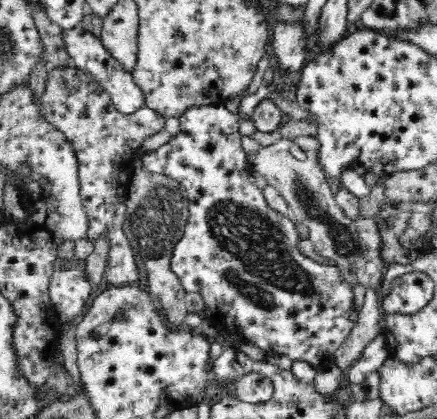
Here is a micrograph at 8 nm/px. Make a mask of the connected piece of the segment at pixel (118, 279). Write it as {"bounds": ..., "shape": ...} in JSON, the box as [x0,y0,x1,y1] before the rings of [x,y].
{"bounds":[41,66,165,284],"shape":[[[78,66],[66,70],[49,68],[41,105],[46,120],[67,136],[77,152],[83,206],[91,222],[87,235],[96,240],[103,230],[108,230],[112,239],[106,281],[115,284],[138,282],[133,249],[121,230],[125,218],[125,193],[128,192],[128,180],[142,152],[144,140],[164,125],[165,115],[156,108],[150,108],[147,103],[136,112],[120,112],[109,92],[88,71],[78,70]]]}

